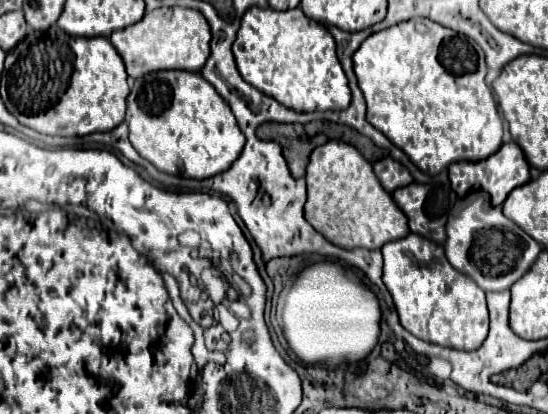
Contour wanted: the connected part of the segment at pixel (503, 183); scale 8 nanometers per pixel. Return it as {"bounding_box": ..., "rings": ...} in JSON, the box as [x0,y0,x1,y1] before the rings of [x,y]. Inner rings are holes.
{"bounding_box":[448,142,530,206],"rings":[[[504,142],[498,148],[498,152],[494,152],[490,158],[486,158],[482,162],[454,162],[454,164],[450,164],[448,172],[450,172],[452,190],[460,198],[464,198],[472,190],[484,190],[490,194],[494,206],[502,206],[506,196],[514,188],[518,188],[530,180],[530,164],[528,164],[526,156],[522,154],[522,150],[518,148],[518,144],[514,144],[514,142]]]}

